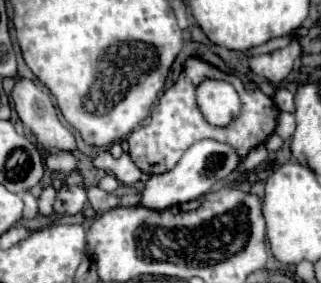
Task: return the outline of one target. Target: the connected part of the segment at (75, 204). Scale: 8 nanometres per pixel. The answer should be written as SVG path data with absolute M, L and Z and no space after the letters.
M64 185L58 189L56 199L54 199L54 215L76 215L82 211L86 203L86 189L80 185Z

